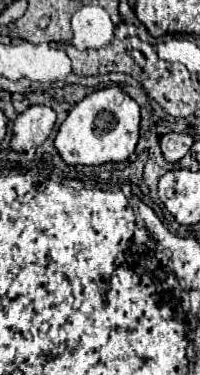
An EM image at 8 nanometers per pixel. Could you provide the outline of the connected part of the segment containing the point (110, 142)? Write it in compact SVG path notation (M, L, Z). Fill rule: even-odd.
M108 86L80 100L62 122L54 146L66 164L100 166L106 162L124 162L136 148L140 134L140 106L122 88Z

